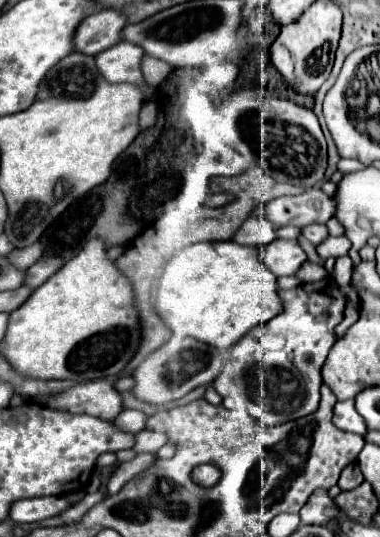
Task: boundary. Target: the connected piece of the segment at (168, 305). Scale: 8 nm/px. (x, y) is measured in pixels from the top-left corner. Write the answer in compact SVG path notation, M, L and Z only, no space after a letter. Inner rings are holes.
M235 241L195 243L173 255L159 277L155 291L155 311L175 335L189 335L203 343L211 343L217 349L229 349L253 327L267 323L283 311L279 299L277 275L273 275L261 259L259 247L239 245Z

